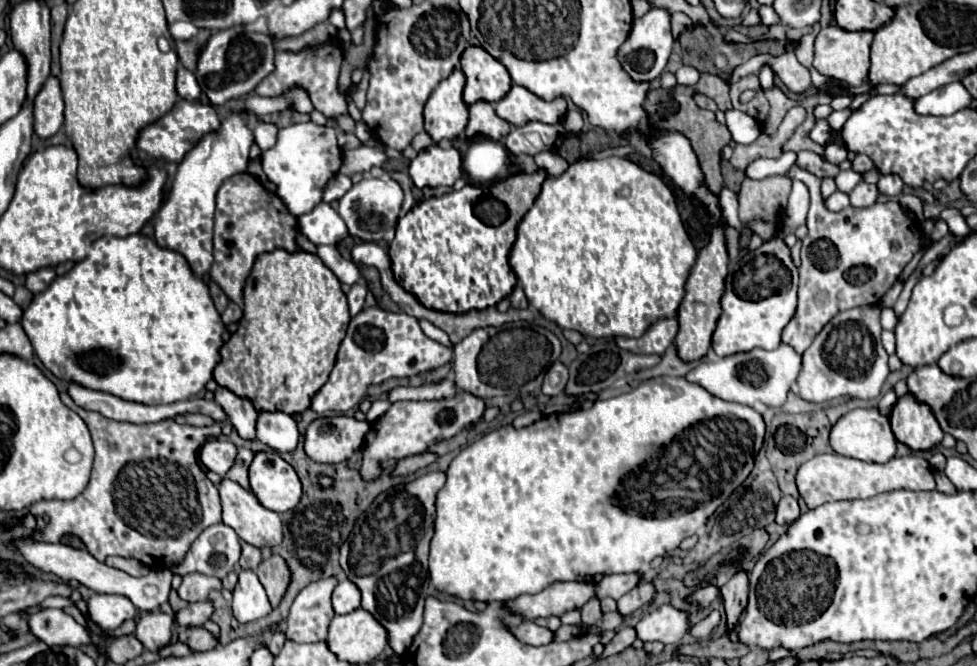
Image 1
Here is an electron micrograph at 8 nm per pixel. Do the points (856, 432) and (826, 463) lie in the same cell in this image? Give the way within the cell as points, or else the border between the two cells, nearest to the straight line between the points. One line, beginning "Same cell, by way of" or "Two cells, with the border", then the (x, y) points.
Two cells, with the border (834, 453), (841, 454), (841, 456), (846, 456), (847, 458), (872, 463), (887, 463), (895, 457)

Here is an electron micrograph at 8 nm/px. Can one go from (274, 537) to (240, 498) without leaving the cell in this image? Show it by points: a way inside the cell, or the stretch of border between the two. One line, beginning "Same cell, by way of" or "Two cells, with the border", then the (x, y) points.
Same cell, by way of (251, 516)

